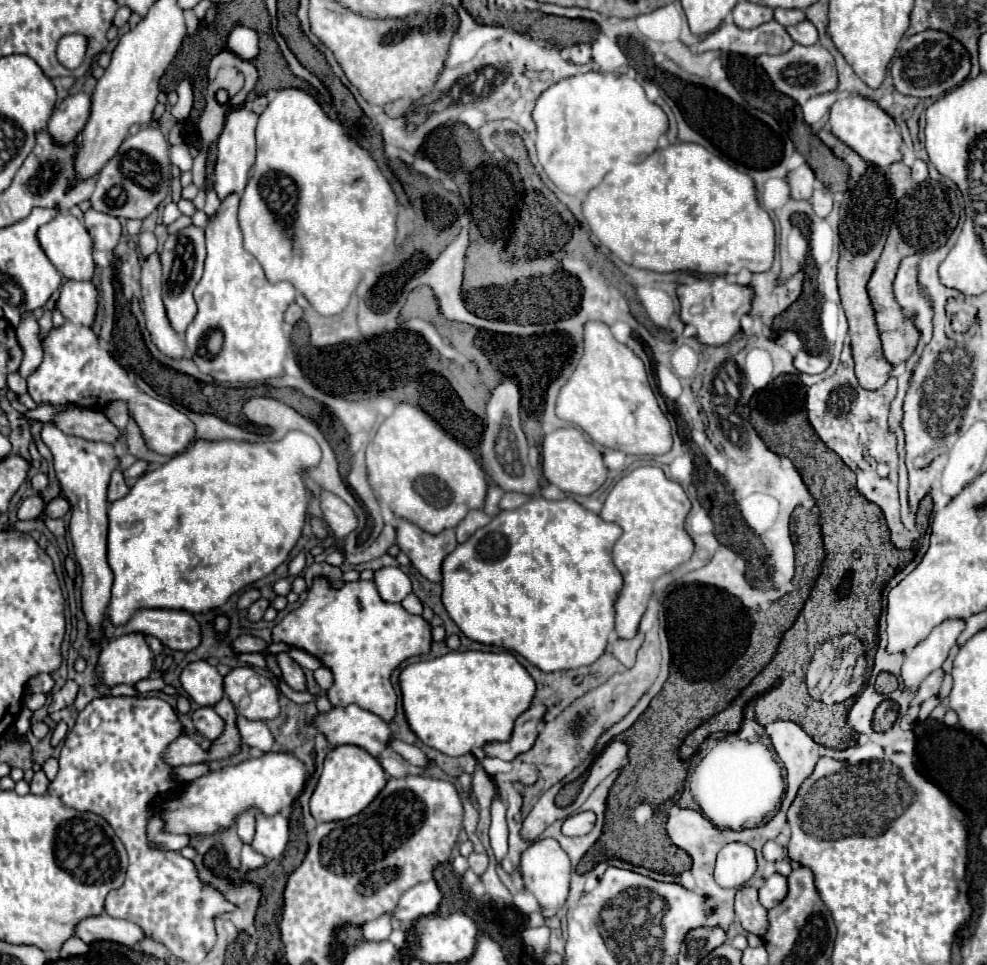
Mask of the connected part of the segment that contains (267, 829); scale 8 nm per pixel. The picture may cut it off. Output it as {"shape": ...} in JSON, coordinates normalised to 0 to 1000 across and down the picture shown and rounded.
{"shape":[[[259,842],[259,865],[255,878],[270,890],[280,890],[288,884],[292,874],[292,849],[286,842],[267,847]]]}

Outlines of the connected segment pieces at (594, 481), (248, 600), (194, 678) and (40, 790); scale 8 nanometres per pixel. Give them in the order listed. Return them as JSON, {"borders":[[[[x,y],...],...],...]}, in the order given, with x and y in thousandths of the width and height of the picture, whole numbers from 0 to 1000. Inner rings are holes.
{"borders":[[[[584,442],[563,445],[563,447],[559,447],[557,451],[551,453],[551,459],[549,459],[549,488],[551,488],[551,494],[559,503],[567,505],[573,511],[582,511],[582,513],[598,513],[598,511],[606,509],[616,494],[616,484],[612,482],[610,469]]],[[[251,610],[251,612],[247,612],[245,617],[243,617],[243,621],[241,621],[241,631],[251,631],[259,621],[263,621],[265,617],[263,617],[263,612],[261,610]]],[[[197,685],[184,695],[184,712],[201,731],[219,731],[227,722],[227,702],[209,685]]],[[[43,797],[36,799],[36,801],[34,801],[34,807],[32,807],[32,811],[30,811],[30,822],[34,822],[34,824],[45,824],[49,811],[51,811],[51,809],[49,809],[49,805],[45,803],[45,799],[43,799]]]]}

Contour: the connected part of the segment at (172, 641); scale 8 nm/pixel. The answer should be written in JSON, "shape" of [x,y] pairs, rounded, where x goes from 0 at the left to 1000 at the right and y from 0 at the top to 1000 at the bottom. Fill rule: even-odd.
{"shape":[[[142,631],[126,648],[126,656],[144,654],[160,660],[175,675],[195,675],[203,666],[203,650],[190,633],[180,631]]]}

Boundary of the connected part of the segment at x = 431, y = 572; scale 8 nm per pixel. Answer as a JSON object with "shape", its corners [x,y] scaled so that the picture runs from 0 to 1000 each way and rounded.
{"shape":[[[405,538],[405,544],[401,548],[403,552],[403,567],[407,573],[411,573],[417,581],[417,585],[426,592],[428,598],[432,598],[438,604],[448,604],[448,581],[458,569],[462,569],[462,556],[460,548],[452,548],[444,554],[430,552],[421,544]]]}

